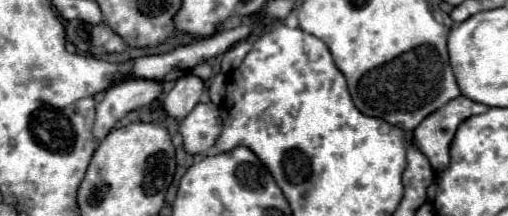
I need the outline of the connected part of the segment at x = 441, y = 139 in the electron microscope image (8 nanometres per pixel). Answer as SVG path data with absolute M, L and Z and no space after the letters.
M459 96L447 102L443 108L435 110L427 120L423 120L415 132L415 146L429 158L435 172L441 172L449 164L449 146L459 128L459 124L475 114L483 114L489 108L485 104L473 102L465 96Z

